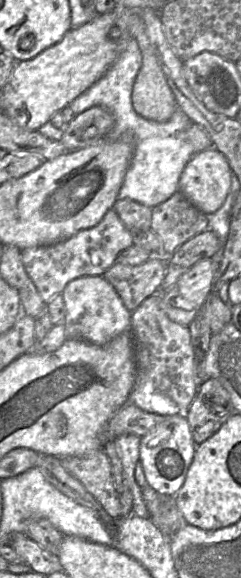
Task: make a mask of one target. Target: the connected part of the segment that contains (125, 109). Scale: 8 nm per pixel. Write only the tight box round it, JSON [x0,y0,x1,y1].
[68,27,195,208]

